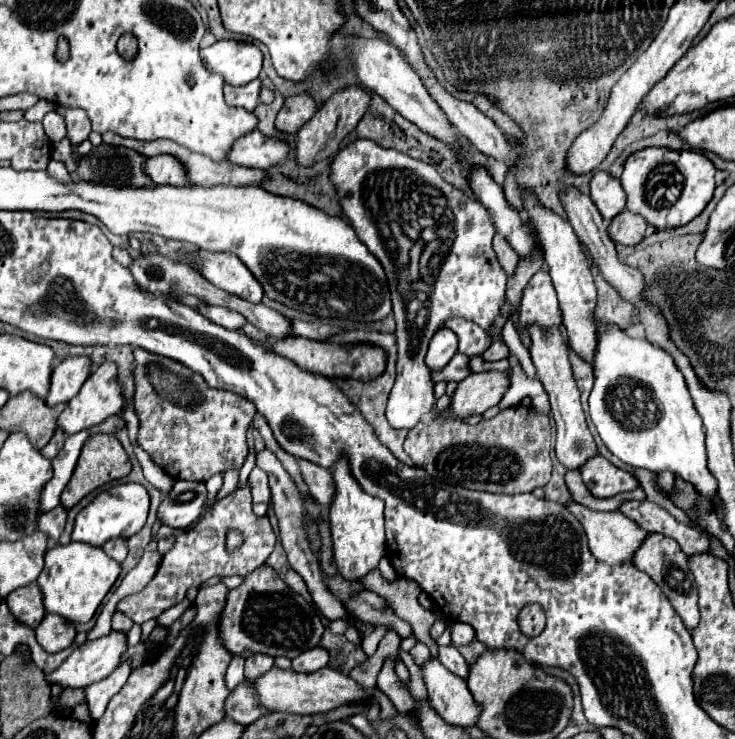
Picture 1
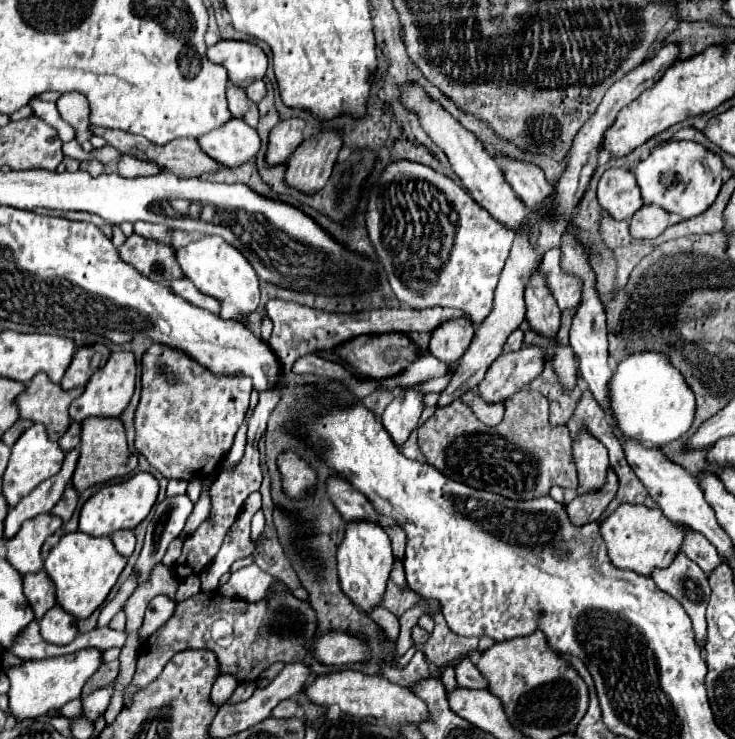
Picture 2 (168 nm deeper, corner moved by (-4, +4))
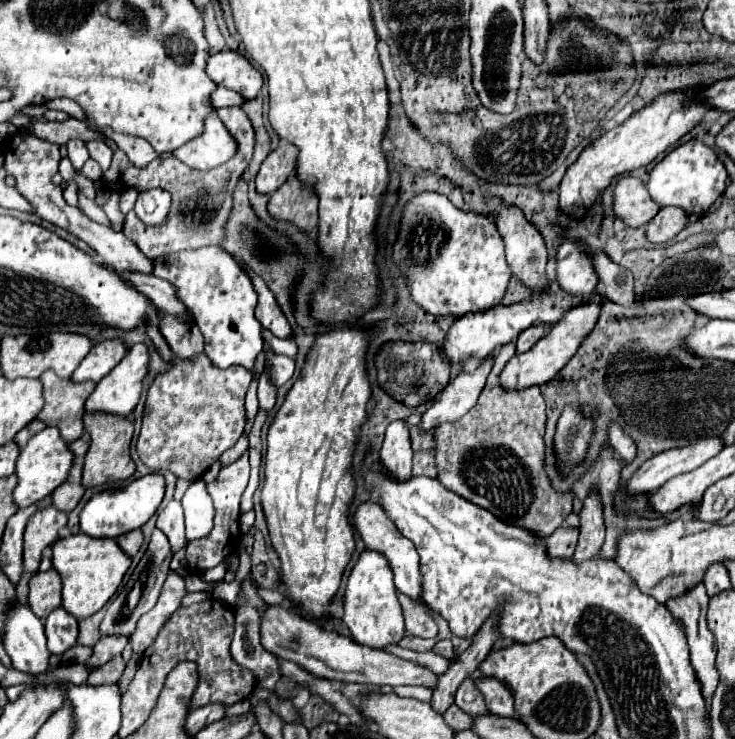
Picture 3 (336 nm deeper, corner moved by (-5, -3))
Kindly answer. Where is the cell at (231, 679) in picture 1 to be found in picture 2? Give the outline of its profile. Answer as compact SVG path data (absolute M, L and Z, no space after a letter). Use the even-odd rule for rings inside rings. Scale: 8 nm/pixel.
M217 676L215 684L213 684L213 690L209 694L211 704L217 704L217 706L227 704L227 700L231 698L235 688L237 688L237 680L233 680L233 676Z

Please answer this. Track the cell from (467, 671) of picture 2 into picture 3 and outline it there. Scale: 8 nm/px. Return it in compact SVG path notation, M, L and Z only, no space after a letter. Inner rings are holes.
M482 677L482 679L474 679L474 683L480 689L484 703L486 703L490 713L496 713L496 715L502 715L502 717L518 717L514 713L512 693L498 679Z

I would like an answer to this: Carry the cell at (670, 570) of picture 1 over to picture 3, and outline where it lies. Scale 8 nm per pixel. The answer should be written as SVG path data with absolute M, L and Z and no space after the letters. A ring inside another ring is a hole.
M698 583L698 587L692 587L692 591L688 591L686 595L680 595L678 599L668 599L666 607L672 611L672 615L676 619L680 619L686 627L686 637L688 637L688 645L690 645L690 657L692 657L692 667L698 675L698 681L702 683L702 695L706 699L712 697L716 685L718 685L718 671L716 671L716 647L714 647L714 635L710 633L708 625L706 625L706 611L708 611L708 595L702 583Z

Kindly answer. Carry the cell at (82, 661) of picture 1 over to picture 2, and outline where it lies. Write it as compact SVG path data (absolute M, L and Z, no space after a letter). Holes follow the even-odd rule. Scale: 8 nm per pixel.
M95 648L75 652L69 656L57 656L49 660L37 662L23 662L19 666L5 668L7 678L11 678L11 692L9 692L9 714L15 722L21 720L35 720L39 716L49 714L51 710L61 708L63 704L81 696L81 688L89 676L101 666L101 652Z

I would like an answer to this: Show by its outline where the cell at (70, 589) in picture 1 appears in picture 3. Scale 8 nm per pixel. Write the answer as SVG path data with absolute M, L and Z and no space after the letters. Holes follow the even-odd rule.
M84 533L58 539L52 545L52 565L62 579L62 607L76 619L86 619L100 611L106 601L116 593L130 559L114 539L94 539Z

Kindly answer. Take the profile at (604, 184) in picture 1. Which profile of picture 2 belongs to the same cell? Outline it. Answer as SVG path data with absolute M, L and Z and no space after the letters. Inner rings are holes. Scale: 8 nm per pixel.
M625 168L605 170L599 180L597 198L601 208L607 210L615 220L629 220L643 206L635 176Z

